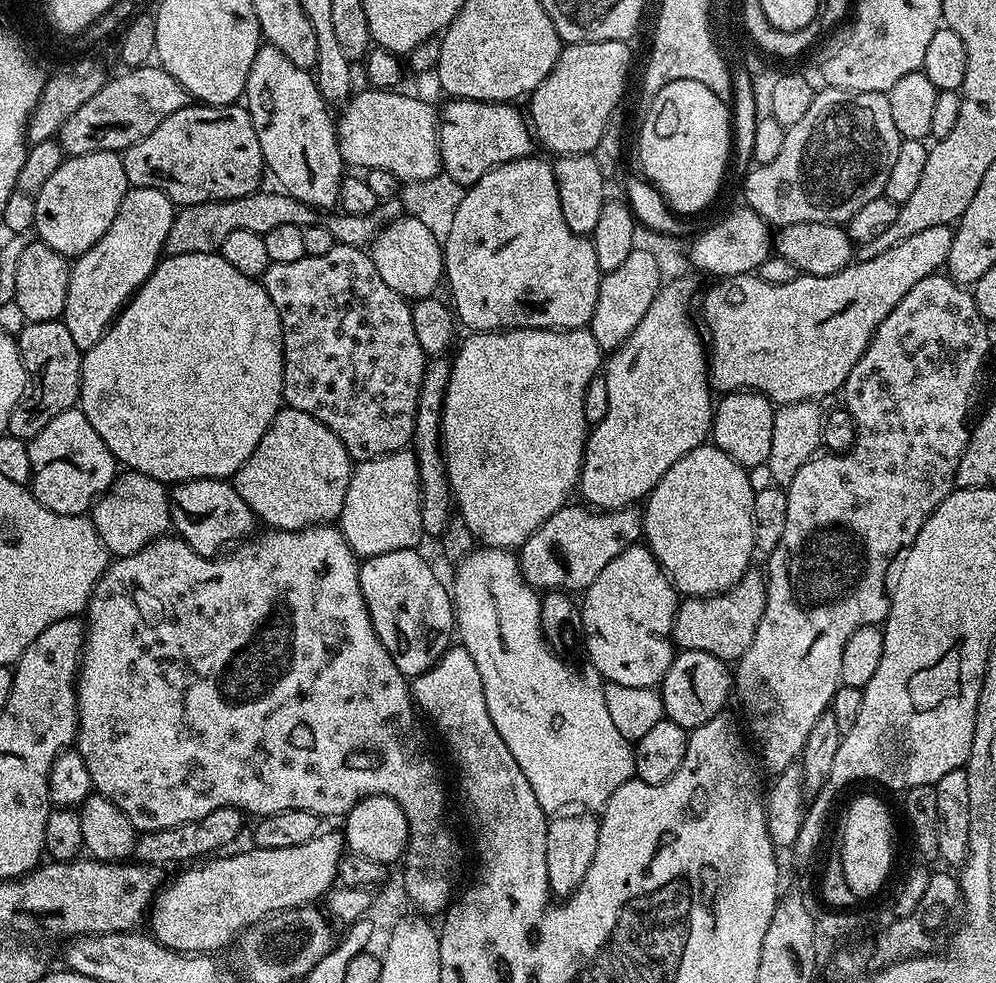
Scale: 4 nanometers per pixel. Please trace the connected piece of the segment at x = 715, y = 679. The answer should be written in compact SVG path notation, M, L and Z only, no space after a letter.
M680 650L673 655L672 665L666 670L658 691L664 703L665 717L691 730L725 711L724 703L734 692L734 676L729 665L714 654L706 654L702 650Z

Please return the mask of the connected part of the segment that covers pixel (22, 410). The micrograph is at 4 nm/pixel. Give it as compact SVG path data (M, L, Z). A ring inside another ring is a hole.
M63 319L25 323L23 327L18 332L18 343L20 357L28 371L28 387L10 414L7 435L27 442L36 437L38 430L54 422L58 414L79 401L82 350L74 346L74 338L70 338L70 330L66 330Z

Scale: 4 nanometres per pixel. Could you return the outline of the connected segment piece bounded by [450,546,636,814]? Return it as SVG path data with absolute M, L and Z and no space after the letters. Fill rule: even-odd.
M480 546L469 553L464 560L457 563L454 570L460 575L450 585L452 607L454 609L454 628L458 633L459 643L474 658L474 662L478 666L478 674L482 674L484 679L482 690L486 690L486 710L490 710L490 722L494 722L494 730L498 730L498 734L502 734L502 742L506 742L510 746L510 754L514 754L514 762L518 762L522 774L526 774L526 778L530 782L530 790L534 790L537 809L541 813L552 812L548 814L560 814L565 810L571 809L568 808L571 804L578 802L584 807L581 808L584 810L603 809L604 803L610 798L610 794L614 790L618 790L618 786L622 786L628 780L633 779L636 773L636 750L633 741L626 739L618 731L618 726L614 726L614 721L610 719L610 710L606 710L606 694L604 693L604 684L600 673L591 666L585 667L585 672L575 672L564 661L567 659L561 658L548 645L547 640L544 638L544 631L540 629L541 593L526 582L515 551L506 548Z

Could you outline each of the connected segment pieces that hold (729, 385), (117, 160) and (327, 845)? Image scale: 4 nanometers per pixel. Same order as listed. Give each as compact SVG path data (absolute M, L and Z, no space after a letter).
M947 224L930 226L930 230L910 234L910 238L902 238L893 248L882 250L878 258L857 259L838 274L829 276L798 274L794 282L782 286L762 282L756 274L729 276L712 282L704 296L711 387L720 394L741 390L760 392L776 406L807 400L820 402L831 392L839 393L886 314L910 294L910 286L922 282L922 278L937 275L947 265L952 233Z
M120 152L68 156L38 194L34 232L40 235L39 243L69 258L86 254L110 230L110 222L114 222L114 214L118 214L129 187Z
M339 831L317 834L310 842L302 842L302 846L286 846L282 850L266 850L265 848L258 848L249 846L245 852L236 852L233 856L229 854L220 854L215 858L205 859L203 862L197 863L195 866L188 866L183 869L184 872L177 880L172 880L161 887L158 895L153 899L150 905L150 920L152 916L151 935L159 944L164 947L172 949L174 952L181 954L216 954L219 948L224 948L228 943L235 941L240 933L245 932L251 924L257 924L258 921L264 920L267 916L274 915L275 912L285 912L291 908L303 908L305 906L312 906L317 903L316 899L327 897L328 893L333 890L337 883L336 875L338 874L338 866L340 859L346 854L346 845L344 837Z

